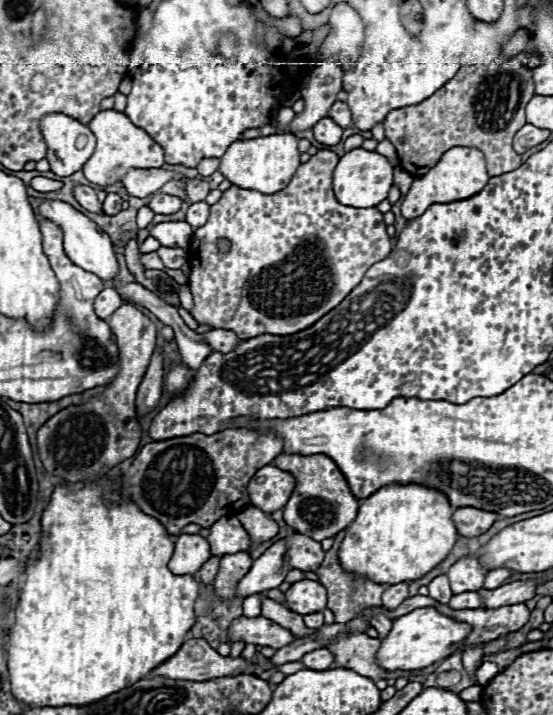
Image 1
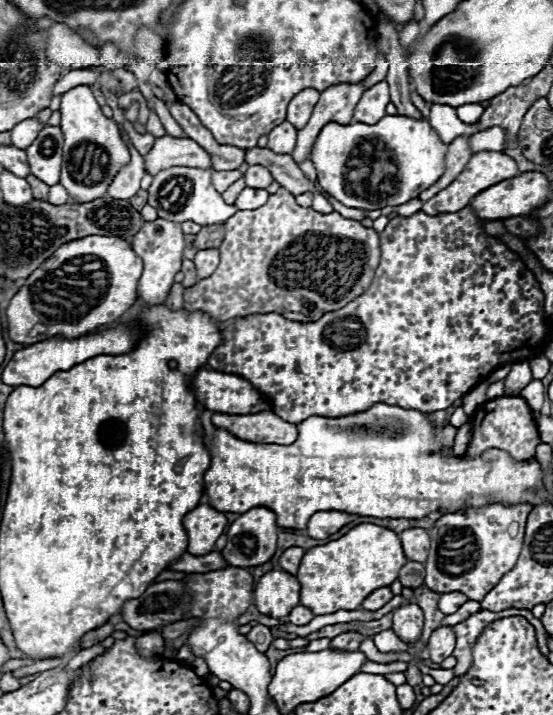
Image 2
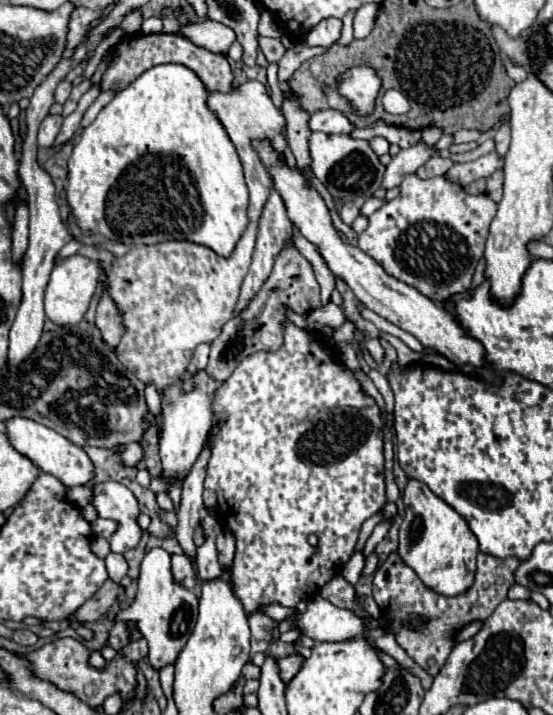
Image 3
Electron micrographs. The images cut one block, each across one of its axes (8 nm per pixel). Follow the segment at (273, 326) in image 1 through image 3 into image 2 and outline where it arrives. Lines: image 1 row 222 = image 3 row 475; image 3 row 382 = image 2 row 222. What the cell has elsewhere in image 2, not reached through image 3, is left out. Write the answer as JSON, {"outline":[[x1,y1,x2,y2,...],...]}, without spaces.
{"outline":[[280,188,276,194,270,194,268,202,262,208,238,210,234,216,230,216,224,222,224,242,220,246,220,252,222,252,222,260,220,260,220,266,216,268,216,272,184,290,184,308,186,308,186,312,204,312,204,314,208,314,210,318,214,318,218,322,248,316,248,314,258,314,258,312,276,312,276,314,282,314,284,318,294,320,294,322,314,322,320,316,324,316,326,312,332,312,332,310,338,310,338,308,346,306,350,300,360,296,370,286,370,280,374,278,374,268,380,262,380,236,378,236,378,232,374,228,366,228,358,220,344,218,338,212,320,214,320,212,316,212,312,208,302,208,302,206,296,204,294,196,288,190]]}

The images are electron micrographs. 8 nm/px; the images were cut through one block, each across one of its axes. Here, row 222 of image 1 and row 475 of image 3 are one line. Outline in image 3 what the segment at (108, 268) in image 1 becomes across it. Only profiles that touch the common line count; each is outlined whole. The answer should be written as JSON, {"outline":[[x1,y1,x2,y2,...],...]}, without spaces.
{"outline":[[12,418,6,422,6,426,8,426,6,434,8,434,12,446,20,454,28,456,42,472,48,472,48,474,54,474,56,478,60,478,68,488,84,486,94,478,94,464,88,458,88,454,80,446,76,446,74,442,64,438,62,434,58,434,34,420,28,420,28,418]]}

